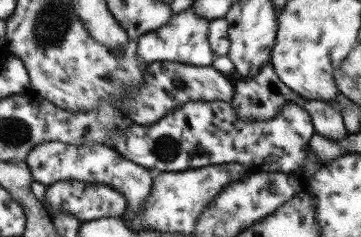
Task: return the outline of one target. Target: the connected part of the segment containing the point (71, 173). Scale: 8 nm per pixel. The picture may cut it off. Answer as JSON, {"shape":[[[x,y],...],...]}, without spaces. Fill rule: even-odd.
{"shape":[[[44,141],[34,146],[25,162],[30,168],[35,182],[51,186],[59,181],[78,180],[86,184],[104,184],[114,188],[125,197],[124,220],[135,220],[140,205],[146,201],[152,189],[153,177],[148,169],[123,158],[112,146],[102,143],[73,145],[60,141]]]}

